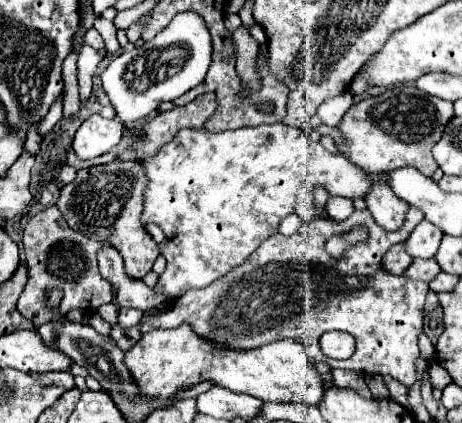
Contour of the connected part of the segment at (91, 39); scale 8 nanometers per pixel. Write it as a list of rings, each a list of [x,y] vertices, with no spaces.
[[[90,28],[90,30],[86,32],[84,42],[86,42],[88,46],[92,46],[94,50],[104,50],[104,40],[102,40],[102,36],[100,36],[94,28]]]

